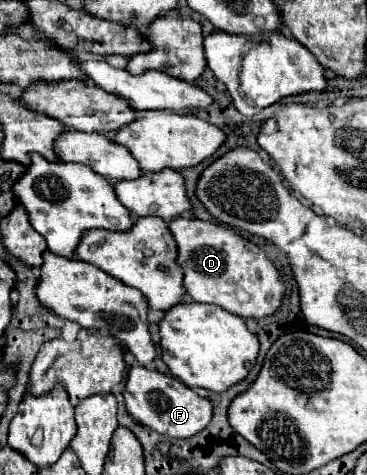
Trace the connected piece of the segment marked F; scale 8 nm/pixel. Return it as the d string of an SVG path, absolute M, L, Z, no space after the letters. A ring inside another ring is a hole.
M133 366L129 370L123 398L125 398L127 412L137 422L141 422L143 426L149 426L159 434L173 436L173 438L191 438L199 434L201 430L207 428L213 416L213 404L207 398L197 396L181 380L155 370L147 370L143 366Z

